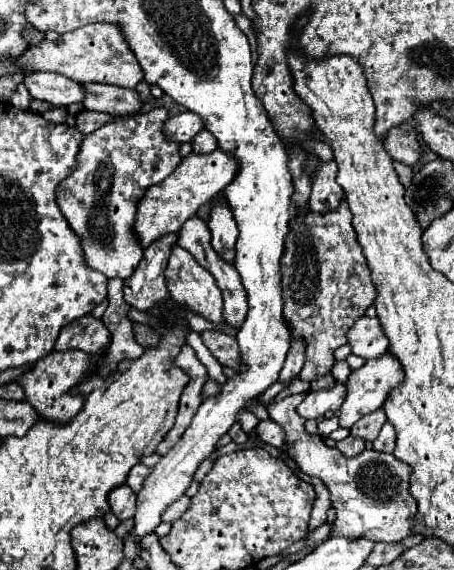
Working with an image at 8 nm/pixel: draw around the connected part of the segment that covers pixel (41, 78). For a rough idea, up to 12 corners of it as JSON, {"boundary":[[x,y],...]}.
{"boundary":[[57,72],[23,82],[33,98],[55,106],[83,102],[81,82]]}

